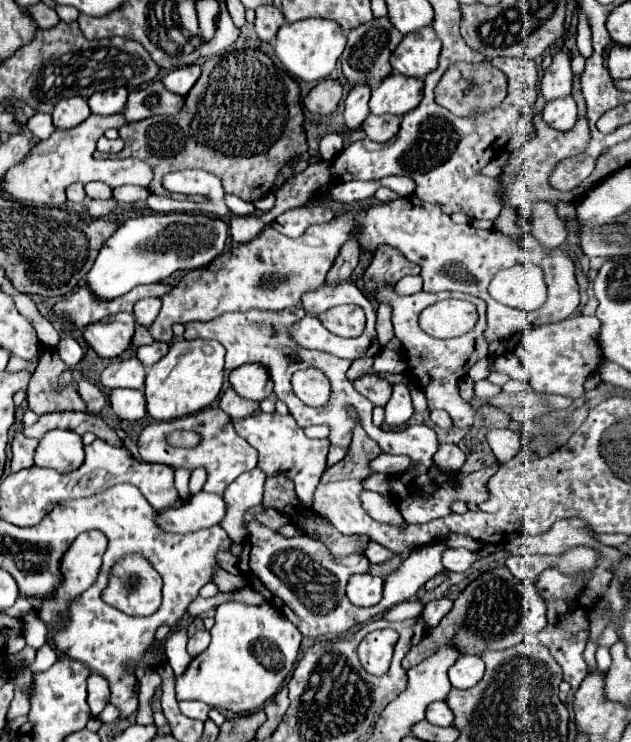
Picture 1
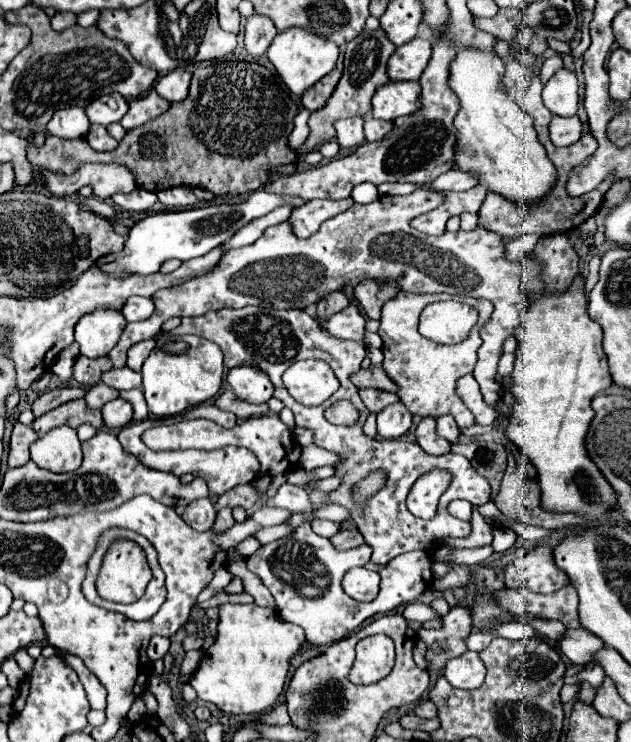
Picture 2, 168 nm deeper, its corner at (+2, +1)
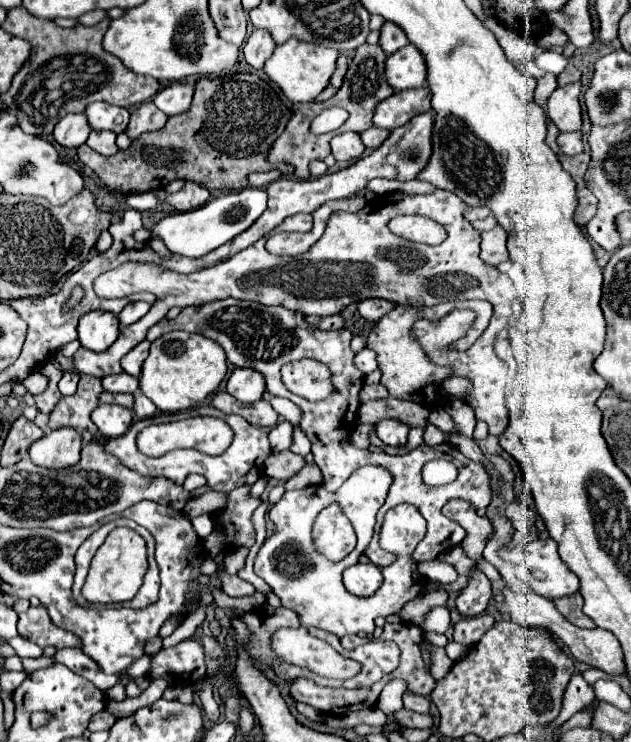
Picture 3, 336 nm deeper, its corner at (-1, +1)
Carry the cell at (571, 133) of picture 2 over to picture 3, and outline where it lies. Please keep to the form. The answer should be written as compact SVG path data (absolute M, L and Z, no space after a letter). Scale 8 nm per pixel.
M575 130L575 132L559 132L557 144L559 144L559 148L561 148L565 154L569 154L569 156L581 154L581 152L583 152L581 130Z

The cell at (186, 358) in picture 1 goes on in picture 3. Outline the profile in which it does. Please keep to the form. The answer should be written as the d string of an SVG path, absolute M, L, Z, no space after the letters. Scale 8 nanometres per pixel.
M169 332L151 344L143 372L139 376L139 388L161 412L179 412L209 398L225 376L227 360L223 348L217 342L201 334Z

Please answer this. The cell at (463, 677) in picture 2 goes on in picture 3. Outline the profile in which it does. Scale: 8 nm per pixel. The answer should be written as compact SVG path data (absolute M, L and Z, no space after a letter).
M449 642L449 644L445 646L445 652L447 652L447 656L455 662L455 660L465 658L465 656L467 656L467 652L469 652L469 648L467 648L467 646L463 646L463 644L459 644L459 642Z

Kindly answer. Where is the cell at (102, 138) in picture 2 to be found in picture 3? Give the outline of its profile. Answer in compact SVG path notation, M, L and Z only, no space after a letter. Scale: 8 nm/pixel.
M91 130L87 144L93 150L97 150L99 154L103 154L103 156L111 156L111 154L115 154L119 150L117 144L115 144L115 136L117 134L107 132L107 130Z

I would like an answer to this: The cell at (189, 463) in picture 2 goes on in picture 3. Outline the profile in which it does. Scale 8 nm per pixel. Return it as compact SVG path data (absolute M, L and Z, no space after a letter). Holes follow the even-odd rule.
M203 404L203 406L197 406L197 408L191 408L187 412L177 412L177 414L159 414L155 418L147 418L147 420L139 420L135 422L127 434L119 436L119 438L111 438L107 444L105 444L105 450L115 454L121 464L125 464L127 468L133 468L141 474L149 474L149 476L165 476L169 480L173 480L175 484L183 484L183 480L189 476L189 474L201 474L207 478L207 486L211 490L221 490L227 486L227 482L235 482L235 480L241 480L243 476L247 476L251 470L255 472L261 472L263 466L265 466L265 458L269 456L271 452L271 446L269 446L269 438L267 438L267 432L263 428L257 428L257 426L251 426L245 418L237 416L237 414L225 414L221 410L217 410L215 406L211 404ZM189 416L215 416L215 418L221 418L225 420L233 432L235 432L235 438L233 438L233 444L221 454L221 456L207 456L203 452L197 452L195 449L175 449L161 456L161 458L151 458L151 456L145 456L139 452L137 448L137 434L149 426L149 424L159 424L163 420L181 420L181 418L189 418Z

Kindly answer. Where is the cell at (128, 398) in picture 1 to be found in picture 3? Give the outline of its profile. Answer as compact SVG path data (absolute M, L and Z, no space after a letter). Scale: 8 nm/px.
M99 404L93 414L91 420L95 422L95 426L99 428L99 432L107 438L117 438L121 434L127 432L127 428L133 422L133 412L125 406L117 406L117 404Z

